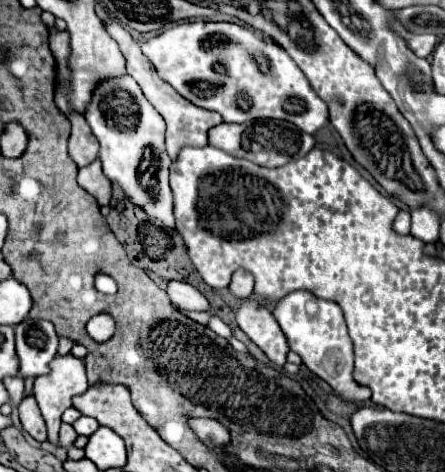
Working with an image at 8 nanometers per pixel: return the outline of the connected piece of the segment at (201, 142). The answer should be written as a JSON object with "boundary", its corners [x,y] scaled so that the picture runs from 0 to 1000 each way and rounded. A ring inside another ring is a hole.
{"boundary":[[[240,40],[240,49],[231,49],[240,70],[267,91],[267,104],[281,121],[281,133],[285,133],[285,155],[312,176],[312,184],[321,189],[321,201],[335,210],[335,218],[362,239],[362,248],[371,252],[375,261],[375,286],[371,286],[371,299],[375,299],[375,324],[384,333],[384,341],[398,337],[402,320],[411,311],[461,311],[465,307],[465,278],[483,265],[492,265],[501,256],[501,248],[483,235],[465,235],[456,227],[443,227],[434,222],[429,214],[420,214],[416,206],[407,206],[402,197],[393,197],[393,189],[366,172],[357,159],[353,159],[353,146],[339,138],[339,129],[330,129],[330,121],[317,112],[308,87],[294,78],[294,70],[272,57],[258,40]]]}

